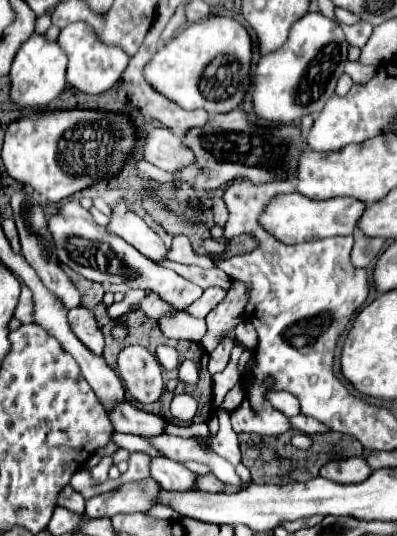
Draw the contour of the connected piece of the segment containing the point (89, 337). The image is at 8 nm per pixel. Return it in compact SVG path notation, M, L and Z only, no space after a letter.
M77 306L69 310L69 326L73 330L73 334L95 354L101 356L103 352L103 334L97 328L97 320L91 314L91 310L87 310L85 306Z

